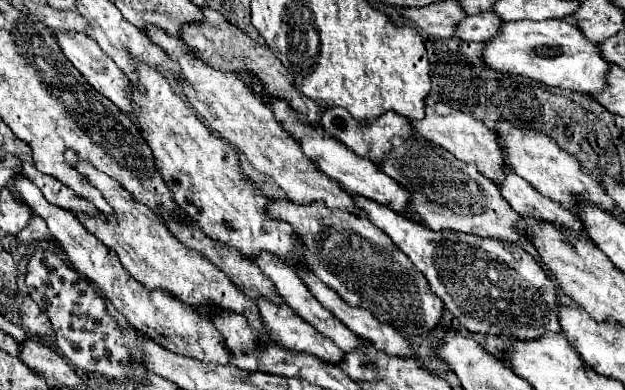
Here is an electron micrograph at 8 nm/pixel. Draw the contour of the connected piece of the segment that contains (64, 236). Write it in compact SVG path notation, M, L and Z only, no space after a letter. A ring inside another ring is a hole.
M25 176L17 178L17 190L19 190L21 198L27 200L27 206L47 222L49 232L61 244L61 248L69 256L71 264L103 292L103 296L117 308L117 312L121 312L127 318L127 322L135 330L143 332L145 336L155 340L159 346L163 346L175 354L199 360L203 364L229 364L231 352L223 344L221 332L209 320L205 320L197 312L193 312L191 306L181 304L179 300L173 300L173 296L169 296L167 292L145 290L119 264L119 258L115 256L115 252L111 252L107 246L99 244L99 240L91 232L87 232L87 228L83 228L83 224L77 220L75 214L49 204L45 200L45 196L41 196L39 188L35 188L35 184L25 180Z

